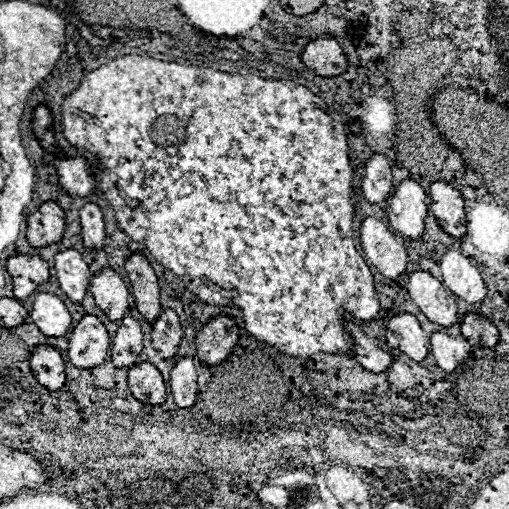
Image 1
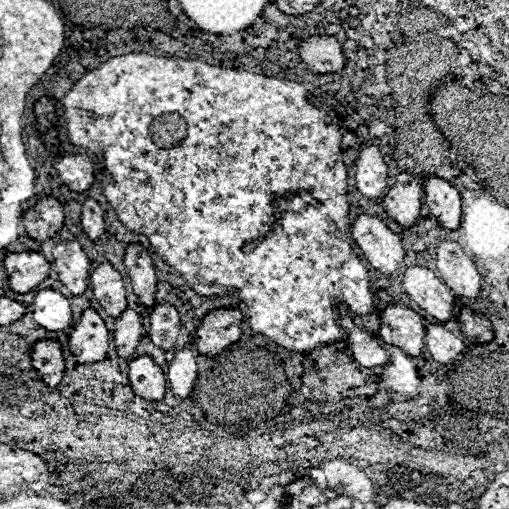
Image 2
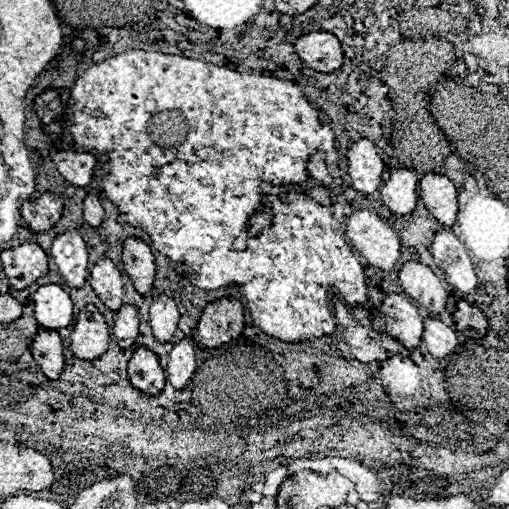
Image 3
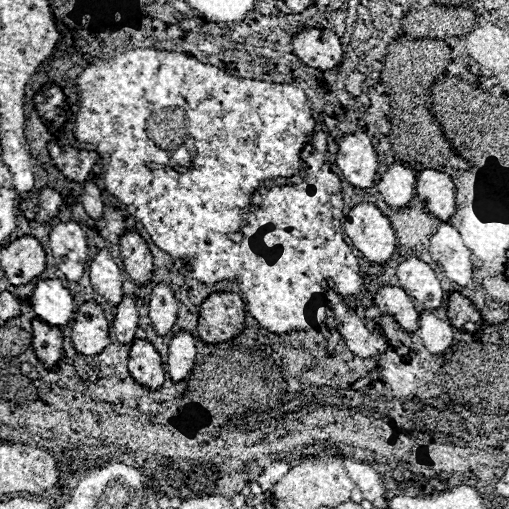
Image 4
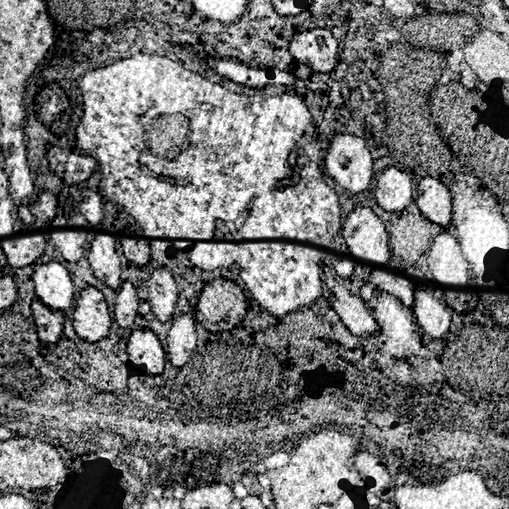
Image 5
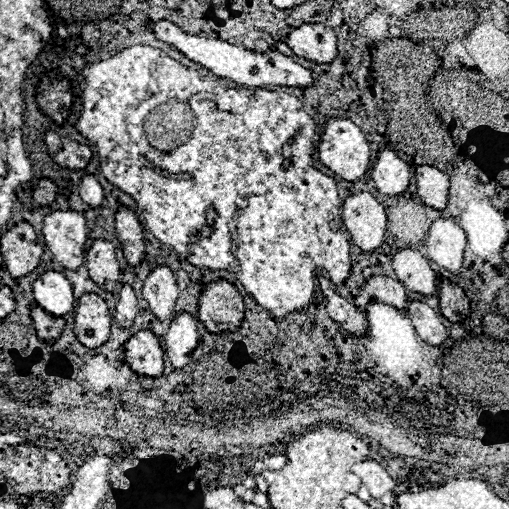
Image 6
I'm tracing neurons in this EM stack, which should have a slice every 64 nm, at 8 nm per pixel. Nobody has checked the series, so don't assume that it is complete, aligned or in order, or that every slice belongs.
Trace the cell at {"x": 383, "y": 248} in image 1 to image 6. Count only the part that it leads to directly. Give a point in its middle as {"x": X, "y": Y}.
{"x": 365, "y": 219}

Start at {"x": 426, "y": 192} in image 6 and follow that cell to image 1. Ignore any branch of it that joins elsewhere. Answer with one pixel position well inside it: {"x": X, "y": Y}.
{"x": 447, "y": 206}

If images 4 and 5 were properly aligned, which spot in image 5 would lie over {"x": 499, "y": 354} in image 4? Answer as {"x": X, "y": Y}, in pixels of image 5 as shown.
{"x": 500, "y": 340}

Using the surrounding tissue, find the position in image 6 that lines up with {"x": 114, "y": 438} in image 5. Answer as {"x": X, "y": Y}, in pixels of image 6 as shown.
{"x": 114, "y": 445}

